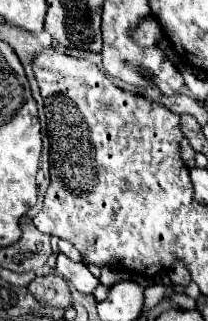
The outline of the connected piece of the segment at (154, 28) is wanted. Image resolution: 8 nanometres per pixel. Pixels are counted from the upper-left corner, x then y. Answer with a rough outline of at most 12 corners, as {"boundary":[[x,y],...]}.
{"boundary":[[149,17],[133,31],[131,39],[151,47],[161,37],[159,23]]}

